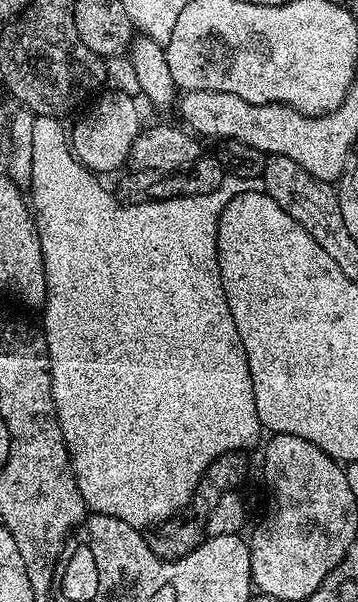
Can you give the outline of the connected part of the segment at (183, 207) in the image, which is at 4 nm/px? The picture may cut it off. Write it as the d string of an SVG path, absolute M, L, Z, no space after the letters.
M37 116L35 130L35 197L31 200L36 227L42 231L44 243L44 266L46 267L46 287L48 294L44 300L42 332L46 339L50 371L52 372L52 398L56 404L58 423L62 427L65 446L72 462L78 491L85 506L92 513L110 515L144 531L169 517L175 517L196 494L199 478L218 459L227 453L251 450L251 441L261 440L262 426L252 404L252 380L250 367L246 363L246 351L242 339L236 336L234 315L230 315L230 303L222 287L218 267L218 223L226 203L240 193L259 193L263 190L263 176L229 180L209 193L199 193L193 197L168 197L164 201L152 201L146 205L118 203L117 198L106 186L100 186L91 172L70 155L67 144L61 145L54 127L55 118Z

